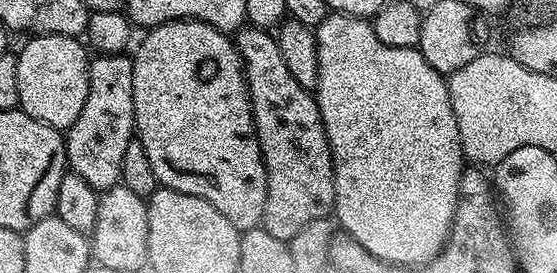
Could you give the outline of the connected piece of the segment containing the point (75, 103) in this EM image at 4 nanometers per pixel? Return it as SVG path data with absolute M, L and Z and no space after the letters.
M33 35L31 39L24 49L19 49L16 57L18 107L20 111L30 114L30 118L38 118L38 122L67 130L72 127L78 114L82 114L82 106L86 106L89 49L74 36Z

